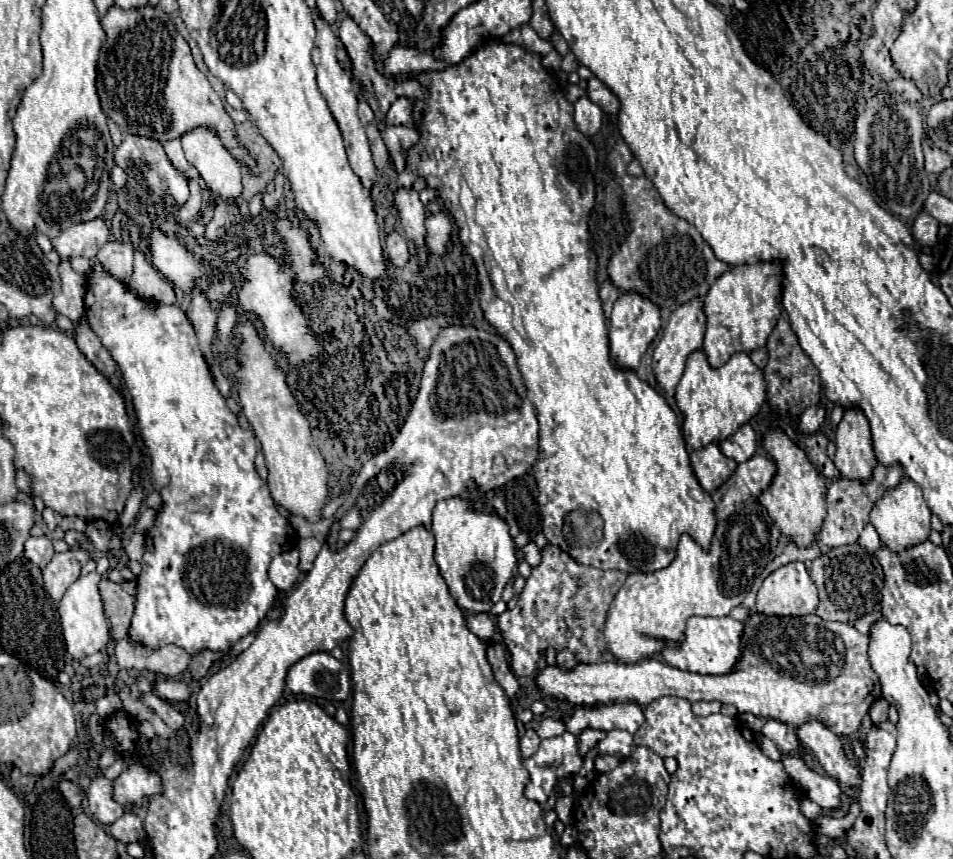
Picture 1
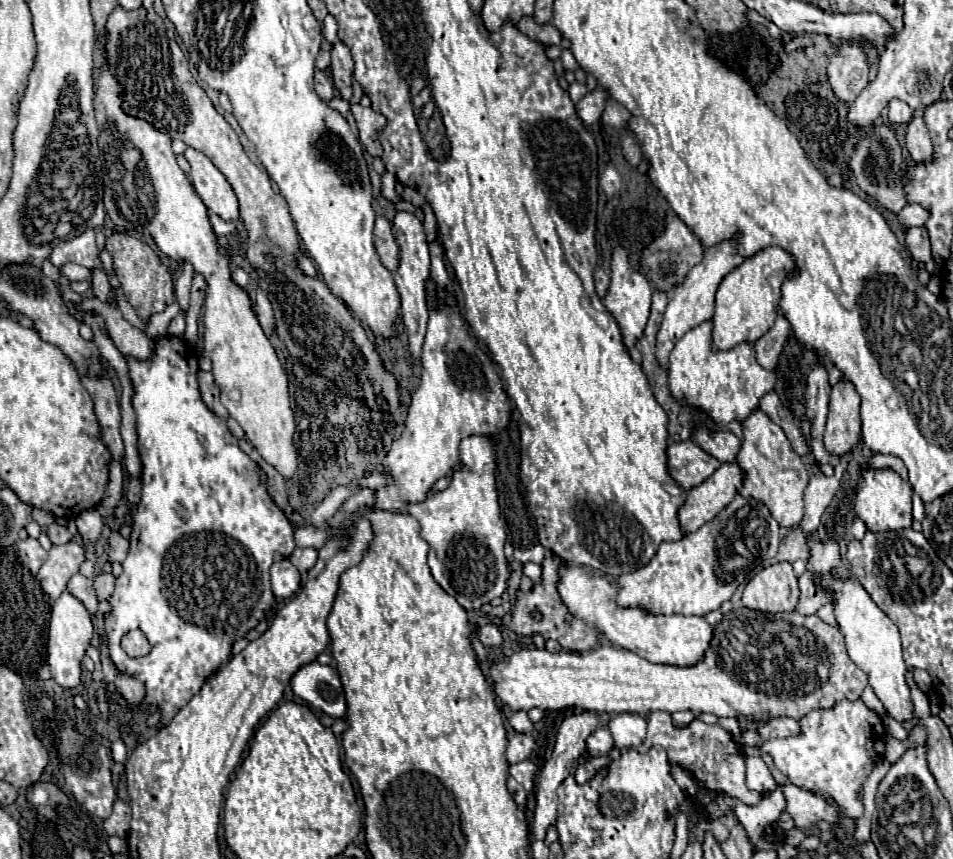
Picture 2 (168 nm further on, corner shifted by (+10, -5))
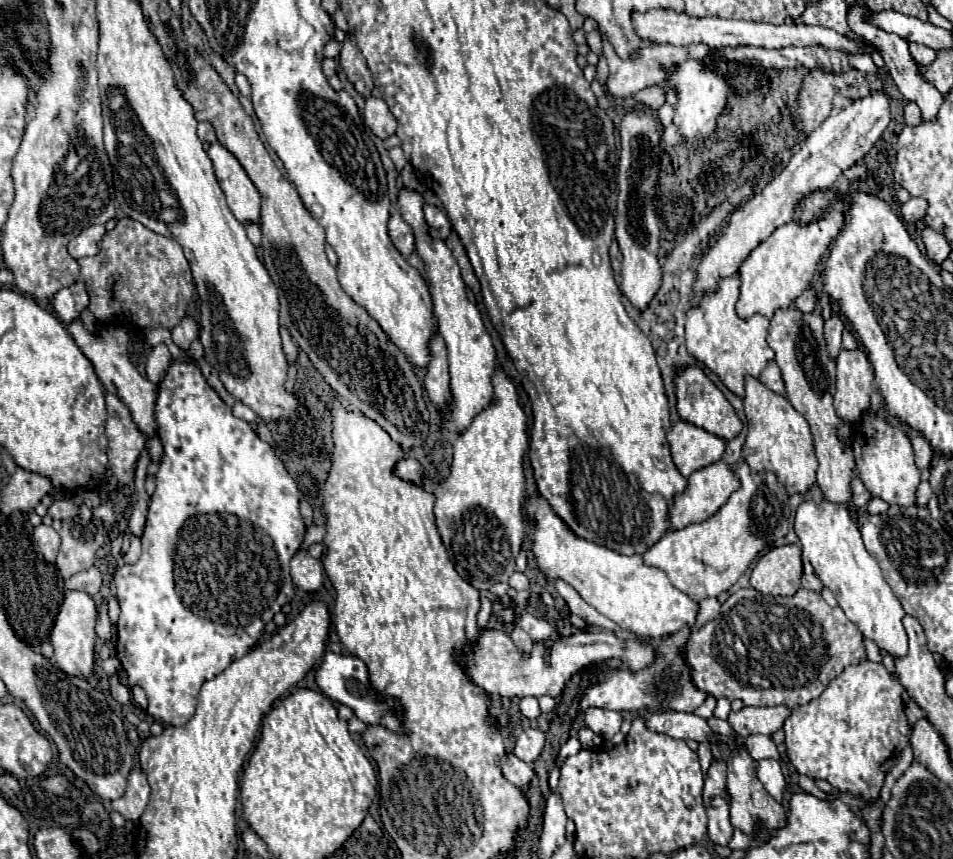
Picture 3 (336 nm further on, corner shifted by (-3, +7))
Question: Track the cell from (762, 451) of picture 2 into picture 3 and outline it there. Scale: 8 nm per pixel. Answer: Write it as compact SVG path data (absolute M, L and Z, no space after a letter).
M747 376L743 408L747 418L747 438L743 446L743 458L753 472L771 470L785 484L787 492L803 494L815 484L817 458L813 452L813 436L807 420L795 412L785 396L771 392L757 378Z

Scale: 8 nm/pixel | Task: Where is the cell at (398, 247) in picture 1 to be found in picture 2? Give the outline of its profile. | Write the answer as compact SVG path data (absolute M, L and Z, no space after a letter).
M382 216L376 218L376 226L374 226L374 246L376 246L376 252L382 260L382 264L394 274L396 268L398 268L398 244L392 236L392 230L390 230L390 222Z

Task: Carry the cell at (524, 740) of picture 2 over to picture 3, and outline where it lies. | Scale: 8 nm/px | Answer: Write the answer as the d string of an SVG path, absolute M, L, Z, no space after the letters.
M527 728L517 740L515 740L515 748L513 754L523 760L523 762L535 762L535 758L541 754L545 744L545 734L537 728Z

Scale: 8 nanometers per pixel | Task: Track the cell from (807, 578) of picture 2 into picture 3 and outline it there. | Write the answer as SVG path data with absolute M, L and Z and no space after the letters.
M803 572L803 578L801 578L801 586L803 588L809 588L809 590L815 590L815 592L821 592L821 588L823 588L823 584L821 584L821 580L815 576L815 572Z

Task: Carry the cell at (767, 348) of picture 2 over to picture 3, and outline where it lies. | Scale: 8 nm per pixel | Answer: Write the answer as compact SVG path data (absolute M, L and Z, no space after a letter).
M807 288L797 300L795 300L795 306L801 310L801 312L811 312L817 304L817 292L815 288Z

